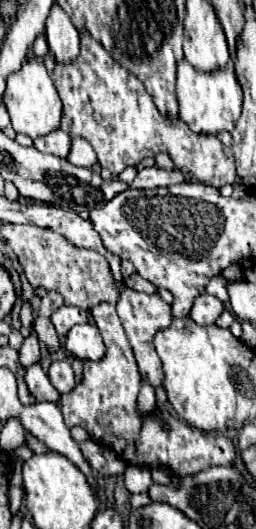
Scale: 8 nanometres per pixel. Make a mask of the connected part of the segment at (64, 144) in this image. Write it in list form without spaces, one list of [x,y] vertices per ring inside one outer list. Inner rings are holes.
[[[54,130],[48,136],[36,138],[34,140],[34,148],[44,152],[44,154],[66,158],[68,152],[70,152],[70,136],[66,132],[62,132],[62,130]]]

